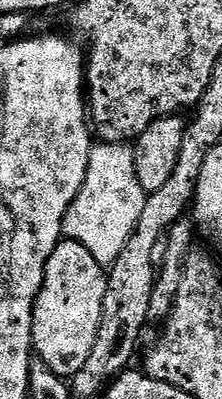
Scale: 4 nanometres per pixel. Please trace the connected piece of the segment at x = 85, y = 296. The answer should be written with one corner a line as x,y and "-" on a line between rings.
65,239
58,243
55,253
51,253
51,257
45,266
45,276
43,277
43,285
41,292
37,294
37,300
33,306
33,350
36,358
45,366
49,367
56,375
62,377
72,377
78,375
83,369
83,365
87,365
87,357
91,357
91,349
95,349
95,337
99,333
99,321
103,313
103,297
107,293
107,271
106,268
99,265
99,261
95,261
95,257
91,257
91,253
87,253
87,249
83,249
83,245
79,245
73,239

